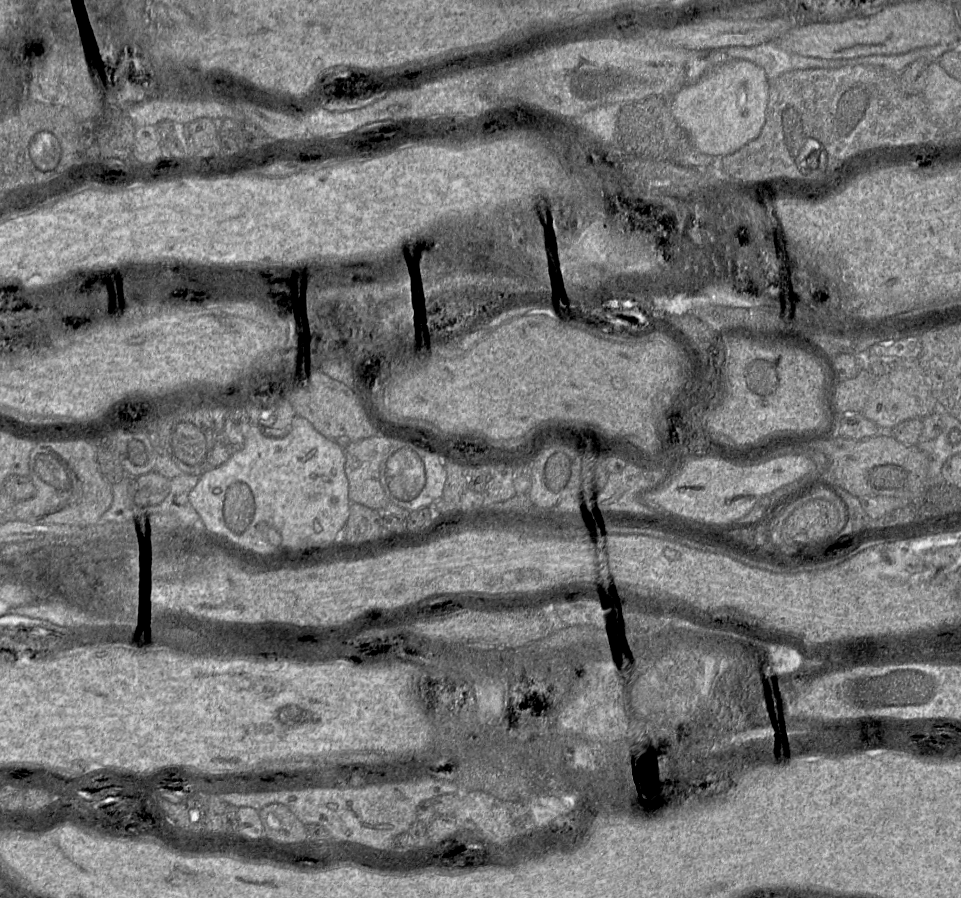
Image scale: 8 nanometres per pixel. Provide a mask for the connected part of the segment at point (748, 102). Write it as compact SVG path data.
M732 60L707 71L694 84L684 86L672 97L672 115L688 134L691 143L712 157L732 154L757 138L766 121L769 80L764 70L747 60Z

